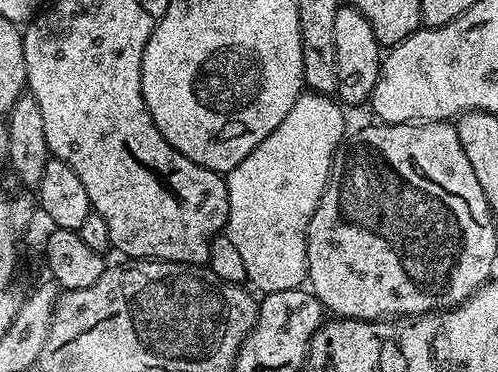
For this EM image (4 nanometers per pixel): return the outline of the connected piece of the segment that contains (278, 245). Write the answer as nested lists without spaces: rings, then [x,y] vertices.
[[[301,93],[294,107],[290,107],[290,115],[286,115],[286,119],[282,119],[282,123],[278,123],[278,127],[274,127],[274,131],[270,131],[270,135],[266,135],[266,139],[262,139],[262,143],[258,143],[258,147],[254,147],[254,151],[250,151],[242,163],[238,163],[238,167],[226,174],[230,199],[226,235],[244,262],[248,272],[247,284],[257,294],[290,291],[305,284],[308,276],[310,219],[324,194],[334,155],[346,137],[345,110],[332,100],[331,96],[323,93]]]

